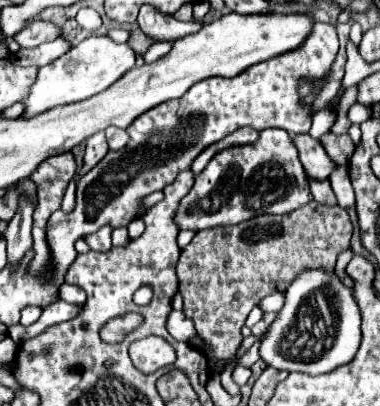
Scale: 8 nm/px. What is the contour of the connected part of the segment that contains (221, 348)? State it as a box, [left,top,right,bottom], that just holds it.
[177,200,353,368]

